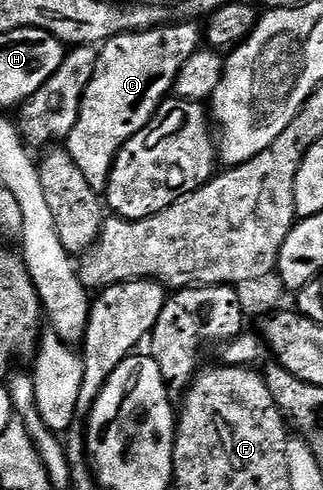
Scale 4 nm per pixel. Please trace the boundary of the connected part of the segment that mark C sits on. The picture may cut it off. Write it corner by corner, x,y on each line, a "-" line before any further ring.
173,20
154,30
120,34
98,49
95,76
79,108
79,120
71,128
67,149
71,160
79,164
87,184
99,196
104,195
117,154
155,116
161,103
173,94
179,68
198,50
203,30
193,20

